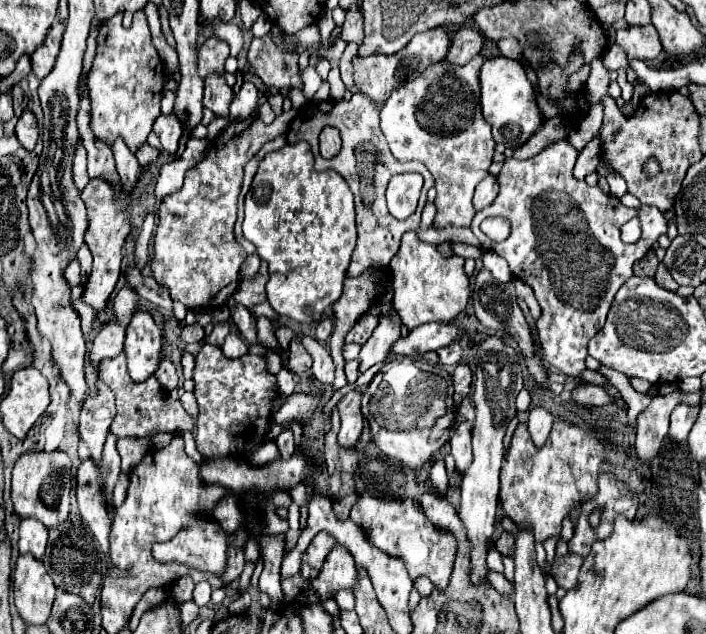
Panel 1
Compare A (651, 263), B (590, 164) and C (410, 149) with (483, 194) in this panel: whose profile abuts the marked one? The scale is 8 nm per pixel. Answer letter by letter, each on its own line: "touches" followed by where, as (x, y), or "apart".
A: apart
B: apart
C: touches (474, 192)

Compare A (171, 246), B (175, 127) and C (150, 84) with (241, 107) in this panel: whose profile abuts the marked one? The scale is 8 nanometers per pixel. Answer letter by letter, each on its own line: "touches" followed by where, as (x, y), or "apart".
A: touches (245, 118)
B: apart
C: apart

